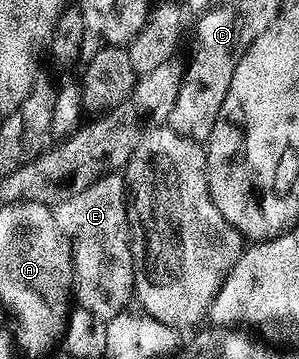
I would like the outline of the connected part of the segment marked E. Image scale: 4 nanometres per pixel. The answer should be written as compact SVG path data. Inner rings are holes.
M124 174L99 177L83 193L67 197L53 207L59 229L69 239L73 250L73 290L76 306L95 313L103 320L114 319L134 302L135 269L129 240L129 197Z

